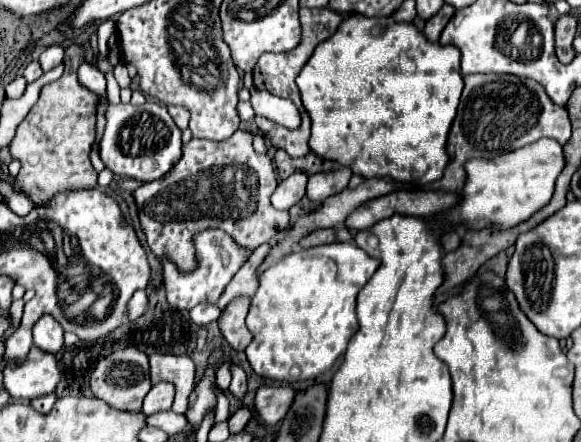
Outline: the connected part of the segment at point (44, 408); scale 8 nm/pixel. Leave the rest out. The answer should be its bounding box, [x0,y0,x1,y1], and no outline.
[31,393,55,413]

